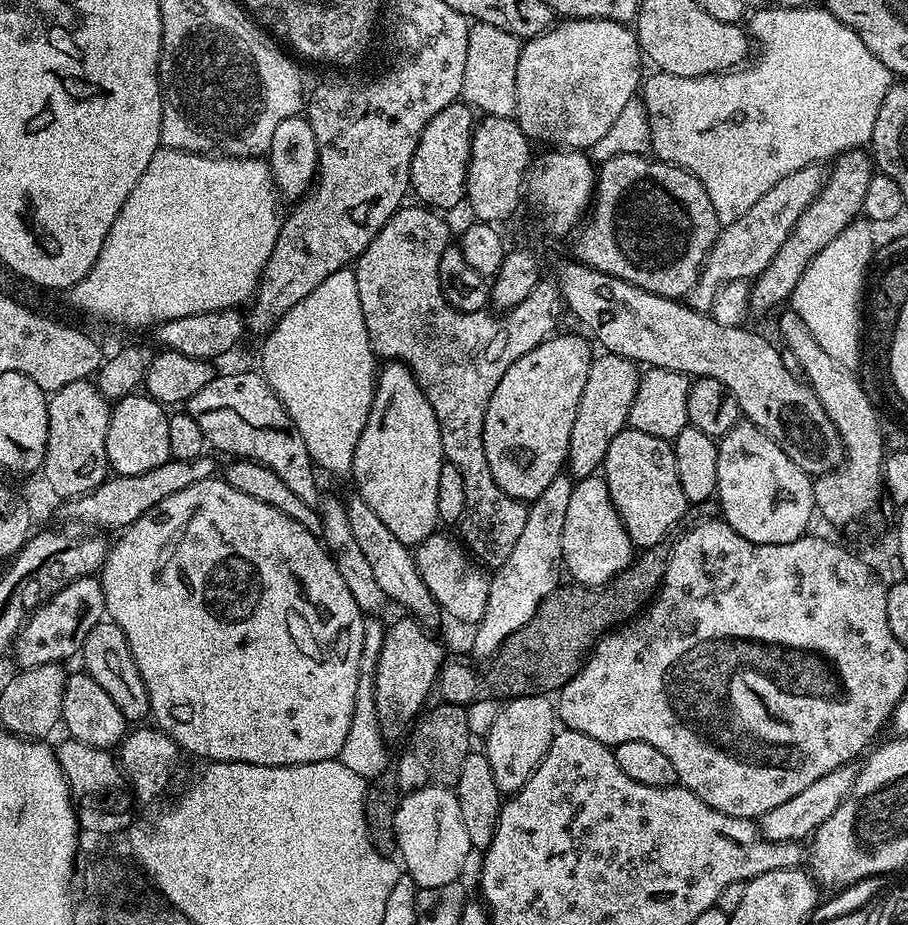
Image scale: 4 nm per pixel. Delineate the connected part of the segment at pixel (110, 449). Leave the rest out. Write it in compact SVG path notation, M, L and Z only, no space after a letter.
M133 394L117 399L111 405L110 426L106 430L106 454L108 455L109 469L118 476L133 476L146 474L146 470L154 470L162 466L167 460L172 459L170 450L170 426L168 425L169 413L165 405L159 404L147 394Z

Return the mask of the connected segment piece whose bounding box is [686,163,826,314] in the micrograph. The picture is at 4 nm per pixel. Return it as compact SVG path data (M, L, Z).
M819 163L807 164L802 166L802 170L794 170L794 174L786 174L786 178L778 178L776 185L770 186L770 190L766 190L766 194L762 194L762 198L758 198L758 202L754 202L754 206L750 206L750 210L741 212L739 216L734 218L734 222L721 227L714 246L709 250L708 257L704 259L704 267L700 269L698 282L686 297L687 307L692 308L695 312L711 313L715 296L723 291L728 283L735 280L752 282L763 274L778 250L781 249L782 244L790 238L791 231L794 230L795 224L802 217L803 212L811 206L816 196L823 191L826 172L825 169L823 172L820 168L823 167Z

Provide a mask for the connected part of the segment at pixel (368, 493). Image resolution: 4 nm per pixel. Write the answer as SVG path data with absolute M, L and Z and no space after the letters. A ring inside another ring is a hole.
M388 362L375 373L375 396L369 408L365 428L354 446L350 480L356 483L355 491L386 522L386 530L398 538L398 542L415 546L437 531L441 523L438 514L438 476L445 464L442 434L438 418L418 386L412 371L405 364Z

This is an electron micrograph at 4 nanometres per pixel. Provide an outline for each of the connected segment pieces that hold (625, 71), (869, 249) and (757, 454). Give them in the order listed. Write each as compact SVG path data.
M564 18L559 22L553 23L552 27L546 29L546 31L542 34L538 34L532 40L523 41L523 43L520 45L520 53L518 54L518 74L516 75L516 110L514 113L516 125L519 126L519 128L528 135L529 141L537 142L536 140L541 140L542 143L548 144L544 146L551 146L556 150L590 150L593 146L595 146L595 143L601 141L601 139L605 137L606 132L614 126L614 122L616 122L618 119L618 114L621 114L622 110L626 108L626 104L637 99L638 93L642 88L642 75L640 76L640 60L642 64L640 43L636 41L636 33L631 27L629 27L628 24L619 24L616 20L578 20L575 18Z
M857 218L853 220L844 232L834 238L832 244L821 250L816 257L805 268L796 289L793 290L790 297L791 311L802 318L806 330L816 339L818 346L834 358L842 366L855 369L860 363L860 306L862 297L866 292L866 283L864 284L864 275L868 272L868 263L874 260L874 245L872 246L873 225L867 219Z
M735 424L726 435L718 440L718 482L716 496L720 500L722 518L742 538L755 544L785 544L799 540L809 531L808 523L814 520L813 477L794 463L765 432L756 424Z

